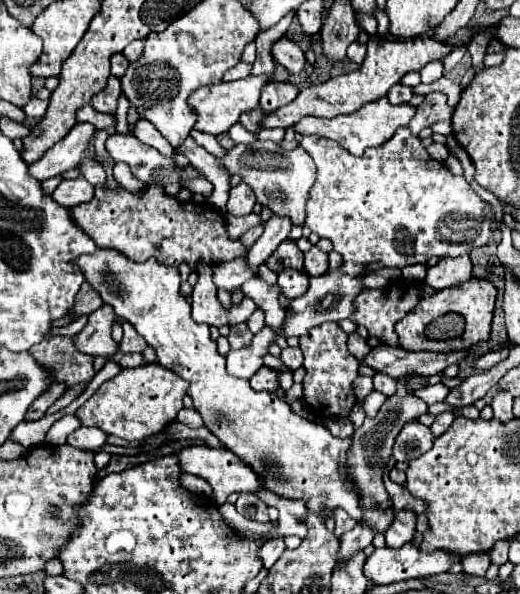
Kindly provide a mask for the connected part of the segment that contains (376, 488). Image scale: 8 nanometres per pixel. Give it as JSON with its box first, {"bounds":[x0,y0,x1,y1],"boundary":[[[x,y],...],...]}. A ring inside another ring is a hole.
{"bounds":[345,375,427,533],"boundary":[[[423,375],[399,377],[397,379],[397,393],[389,395],[385,399],[385,403],[381,405],[379,413],[375,417],[367,417],[363,421],[363,425],[359,429],[355,429],[355,433],[351,437],[353,443],[351,443],[351,449],[347,451],[345,471],[347,471],[353,487],[359,491],[359,501],[361,501],[361,511],[363,511],[361,523],[365,527],[373,529],[375,533],[385,533],[391,525],[393,507],[381,509],[381,505],[391,499],[389,493],[385,491],[385,485],[383,485],[383,471],[385,471],[387,461],[391,457],[395,437],[399,435],[403,425],[417,419],[417,417],[421,417],[423,413],[427,413],[427,403],[413,395],[417,389],[423,389],[423,387],[427,387],[427,377],[423,377]],[[405,387],[409,387],[409,389],[405,389]]]}

